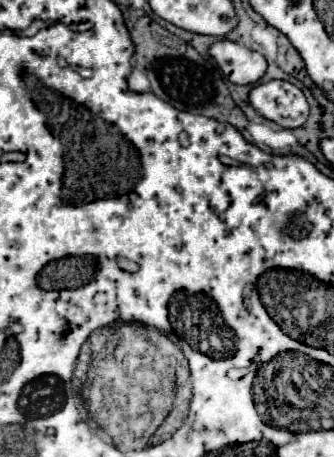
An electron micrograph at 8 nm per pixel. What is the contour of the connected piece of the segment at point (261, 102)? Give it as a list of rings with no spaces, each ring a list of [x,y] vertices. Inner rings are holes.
[[[284,80],[258,84],[248,94],[254,110],[282,128],[300,128],[308,118],[308,102],[300,88]]]

